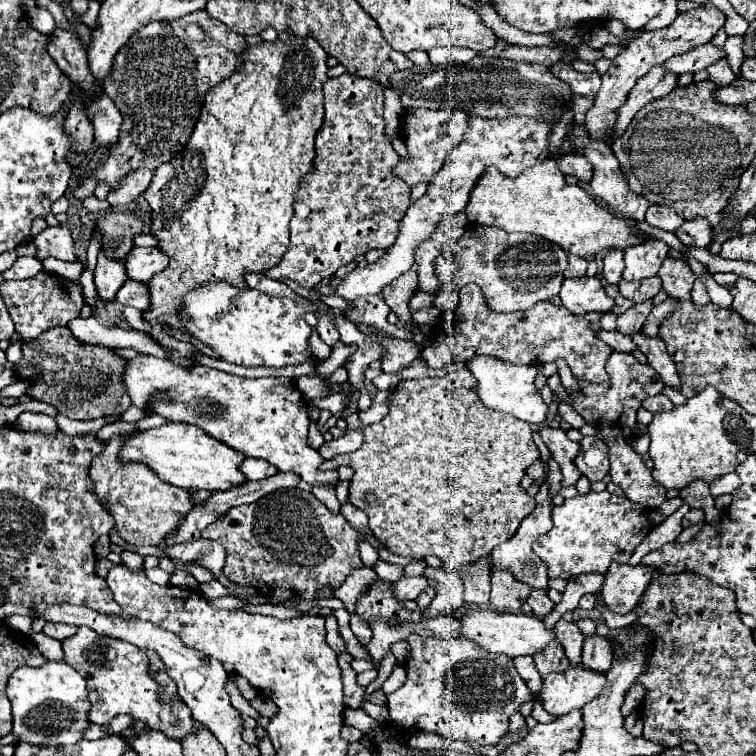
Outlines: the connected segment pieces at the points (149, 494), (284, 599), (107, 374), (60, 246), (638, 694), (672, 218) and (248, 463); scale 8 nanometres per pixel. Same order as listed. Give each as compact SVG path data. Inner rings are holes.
M113 436L105 444L103 452L91 460L89 478L93 480L93 494L113 516L115 530L127 544L161 544L161 538L165 538L165 534L169 534L169 530L173 530L173 526L193 510L193 506L189 506L189 492L161 482L147 466L135 462L121 464L117 460L117 452L125 438L127 436Z
M287 490L287 492L273 492L259 502L235 506L221 518L221 522L209 524L203 532L203 538L217 540L227 550L227 564L223 574L241 586L255 588L267 604L285 606L287 602L303 602L313 600L323 586L331 586L333 590L339 588L345 578L355 570L361 568L361 558L357 550L357 534L347 524L343 514L333 514L327 510L323 502L319 502L311 492L303 490Z
M57 326L45 330L35 340L23 342L21 350L23 356L19 362L15 362L15 374L21 380L35 380L27 388L27 396L33 400L53 404L59 412L75 420L123 414L131 406L127 388L123 384L127 360L115 354L113 348L81 344L67 326ZM65 392L73 392L73 396L65 396ZM93 392L99 392L99 396L91 396Z
M55 226L55 228L45 228L41 234L37 234L33 238L35 246L37 246L37 260L45 260L47 256L53 258L61 258L65 262L73 262L75 260L75 252L73 252L73 238L69 228L65 226Z
M635 682L627 693L623 706L621 707L621 713L623 716L627 717L628 715L632 714L641 704L644 696L645 688L643 688L639 682Z
M649 206L645 222L655 226L655 228L661 228L661 230L675 232L685 220L675 210L671 210L669 206Z
M245 458L239 464L239 470L243 472L243 476L247 480L263 480L263 478L269 478L275 474L273 466L269 466L269 462L265 462L261 458Z

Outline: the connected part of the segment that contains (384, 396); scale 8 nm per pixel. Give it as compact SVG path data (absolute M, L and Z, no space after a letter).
M397 388L377 390L375 394L371 394L371 406L367 410L359 412L361 424L367 426L367 424L373 424L373 422L383 420L387 416L387 412L389 412L389 404L391 404L391 398L393 398L395 392L397 392Z

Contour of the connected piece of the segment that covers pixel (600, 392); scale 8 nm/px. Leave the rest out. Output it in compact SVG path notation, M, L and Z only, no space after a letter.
M613 352L609 356L607 374L609 374L609 380L605 380L603 384L591 384L591 382L587 384L583 380L577 380L581 398L577 398L577 394L567 390L571 394L571 406L579 416L583 416L587 424L593 424L597 428L597 438L601 438L609 446L611 480L625 492L629 500L645 508L659 508L665 502L667 490L653 480L651 470L645 466L641 454L633 450L635 436L629 434L629 428L637 424L637 410L641 408L641 402L649 396L661 394L665 388L665 382L649 364L641 364L633 354L627 354L627 352Z

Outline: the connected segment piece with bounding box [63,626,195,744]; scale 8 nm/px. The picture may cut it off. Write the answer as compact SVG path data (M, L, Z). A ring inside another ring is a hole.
M79 628L77 634L63 640L65 662L69 662L85 680L89 690L89 722L97 726L109 726L117 714L129 714L133 718L131 728L123 730L119 736L131 744L133 738L147 734L149 730L159 730L173 740L183 740L193 732L193 718L189 708L181 700L161 702L161 686L149 674L147 654L123 640L93 634L93 630Z

